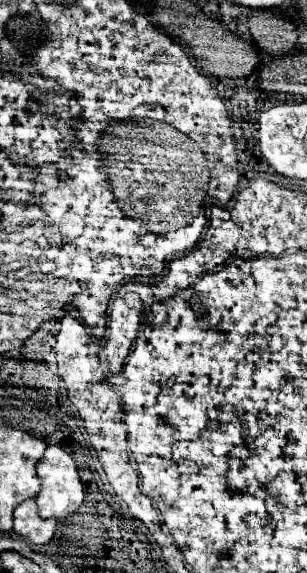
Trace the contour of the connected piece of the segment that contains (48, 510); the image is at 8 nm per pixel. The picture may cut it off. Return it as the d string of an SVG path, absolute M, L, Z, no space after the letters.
M50 445L42 457L42 461L38 463L38 477L42 481L42 489L36 497L36 503L38 503L38 515L44 517L44 519L64 519L68 517L70 513L78 511L78 507L84 503L84 497L86 497L86 489L84 489L84 483L80 481L80 475L78 475L78 469L76 469L76 463L74 459L58 445Z

